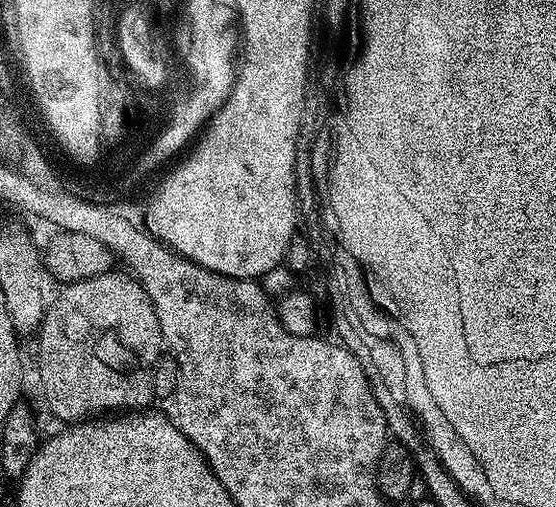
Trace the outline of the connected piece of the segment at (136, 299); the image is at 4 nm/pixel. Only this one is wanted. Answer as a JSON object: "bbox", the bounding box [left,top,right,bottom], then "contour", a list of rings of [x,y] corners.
{"bbox":[37,272,165,424],"contour":[[[112,272],[102,274],[101,276],[93,276],[86,278],[80,282],[69,282],[62,287],[63,291],[56,296],[48,305],[43,322],[39,326],[37,335],[37,343],[39,342],[39,382],[43,385],[43,398],[47,401],[47,406],[63,421],[63,424],[78,424],[94,419],[96,416],[103,416],[106,410],[115,410],[111,412],[139,412],[153,402],[155,398],[155,389],[153,388],[153,368],[157,364],[157,360],[161,357],[161,351],[164,349],[165,343],[163,333],[159,327],[157,320],[157,312],[153,308],[153,300],[149,300],[149,296],[145,292],[143,285],[137,281],[130,273]]]}

